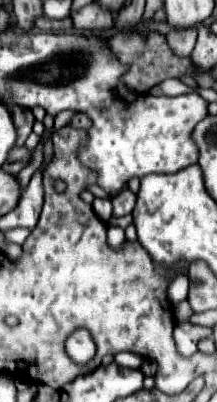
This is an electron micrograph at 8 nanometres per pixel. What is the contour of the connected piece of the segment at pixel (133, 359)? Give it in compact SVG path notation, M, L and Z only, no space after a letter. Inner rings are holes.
M120 352L114 356L114 362L122 368L140 368L142 364L142 356L132 354L132 352Z

